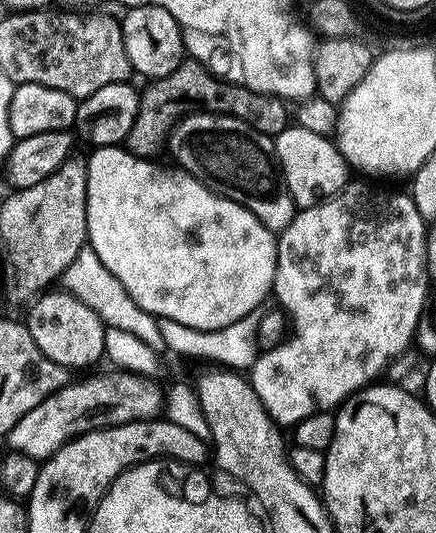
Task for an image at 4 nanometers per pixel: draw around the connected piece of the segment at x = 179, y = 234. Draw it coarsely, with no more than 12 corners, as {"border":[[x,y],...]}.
{"border":[[124,146],[87,159],[87,243],[146,316],[223,329],[277,239]]}

